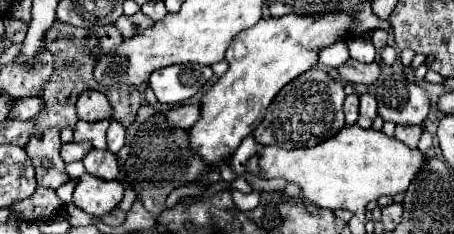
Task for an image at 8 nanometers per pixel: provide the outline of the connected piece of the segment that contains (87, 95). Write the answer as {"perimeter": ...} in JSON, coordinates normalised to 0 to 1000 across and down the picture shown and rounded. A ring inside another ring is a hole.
{"perimeter":[[[185,385],[167,436],[167,479],[176,513],[216,521],[216,513],[247,513],[251,462],[233,402],[211,385]]]}

